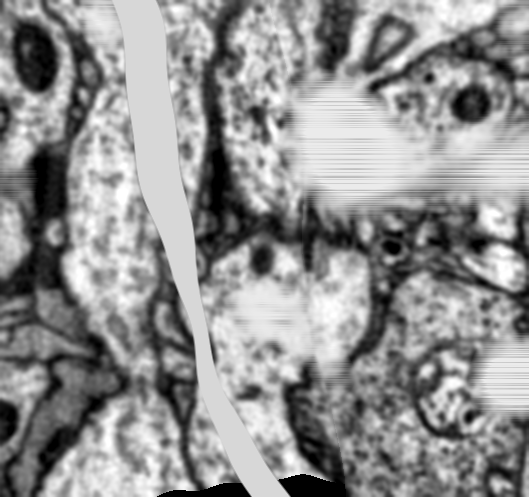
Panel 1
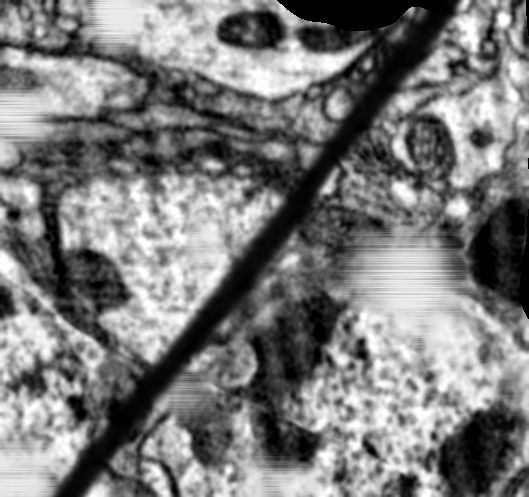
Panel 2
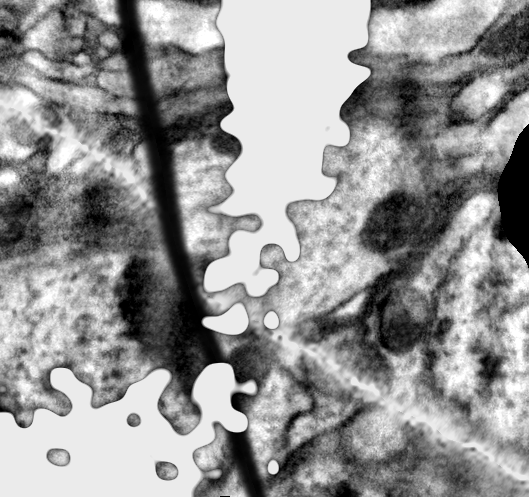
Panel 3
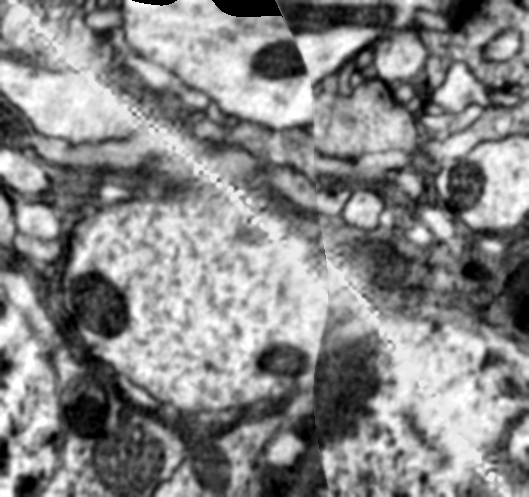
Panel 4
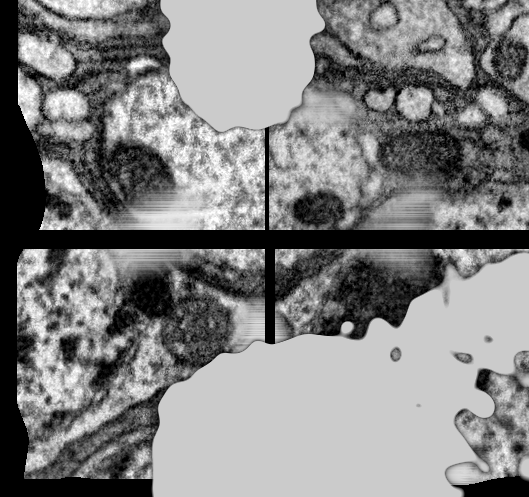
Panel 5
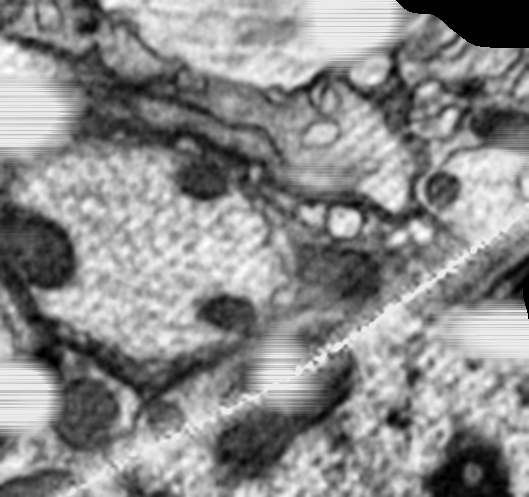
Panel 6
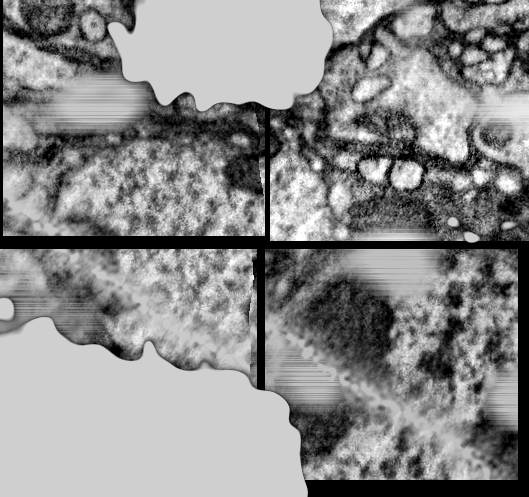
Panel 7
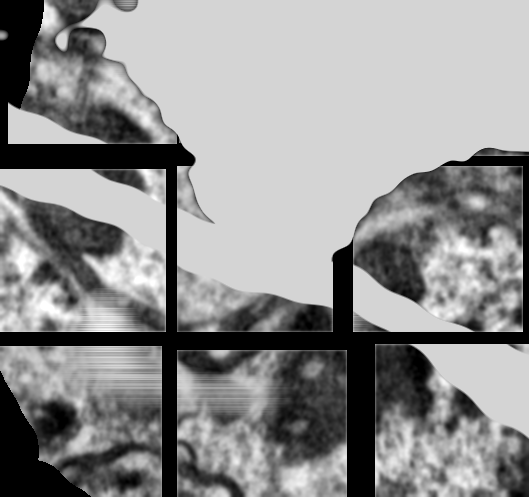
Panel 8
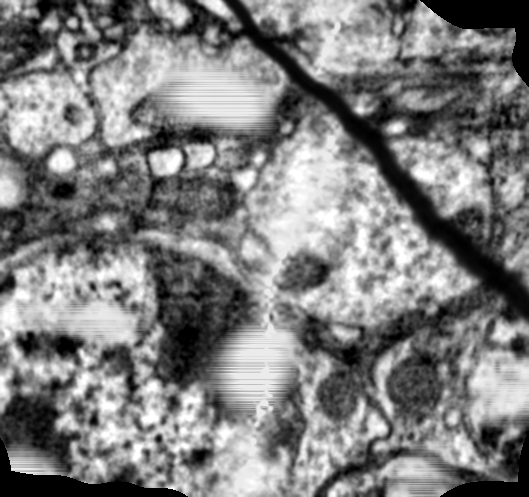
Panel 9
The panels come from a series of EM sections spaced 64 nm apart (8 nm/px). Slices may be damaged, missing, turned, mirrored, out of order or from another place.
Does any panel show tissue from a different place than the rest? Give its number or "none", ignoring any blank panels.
1

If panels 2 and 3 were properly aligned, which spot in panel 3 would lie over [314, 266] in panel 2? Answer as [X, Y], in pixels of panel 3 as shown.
[142, 237]

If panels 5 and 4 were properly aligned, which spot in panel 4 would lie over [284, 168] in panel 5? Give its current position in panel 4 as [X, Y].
[248, 315]

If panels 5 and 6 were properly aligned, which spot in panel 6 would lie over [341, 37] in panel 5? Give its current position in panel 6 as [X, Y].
[278, 146]

